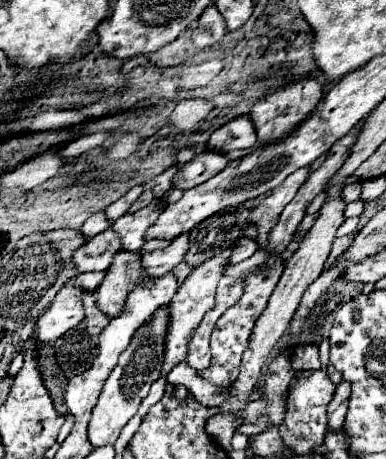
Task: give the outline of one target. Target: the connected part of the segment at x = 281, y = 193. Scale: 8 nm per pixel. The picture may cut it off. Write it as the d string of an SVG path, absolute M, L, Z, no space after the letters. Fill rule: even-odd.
M307 167L297 169L281 185L277 185L269 197L265 197L257 207L253 207L249 211L249 223L253 223L257 227L255 241L257 241L259 249L263 249L265 243L269 243L269 229L273 229L273 225L277 223L277 217L281 215L285 205L293 199L293 195L299 191L299 187L309 177L309 173L311 173L311 169L307 169Z

